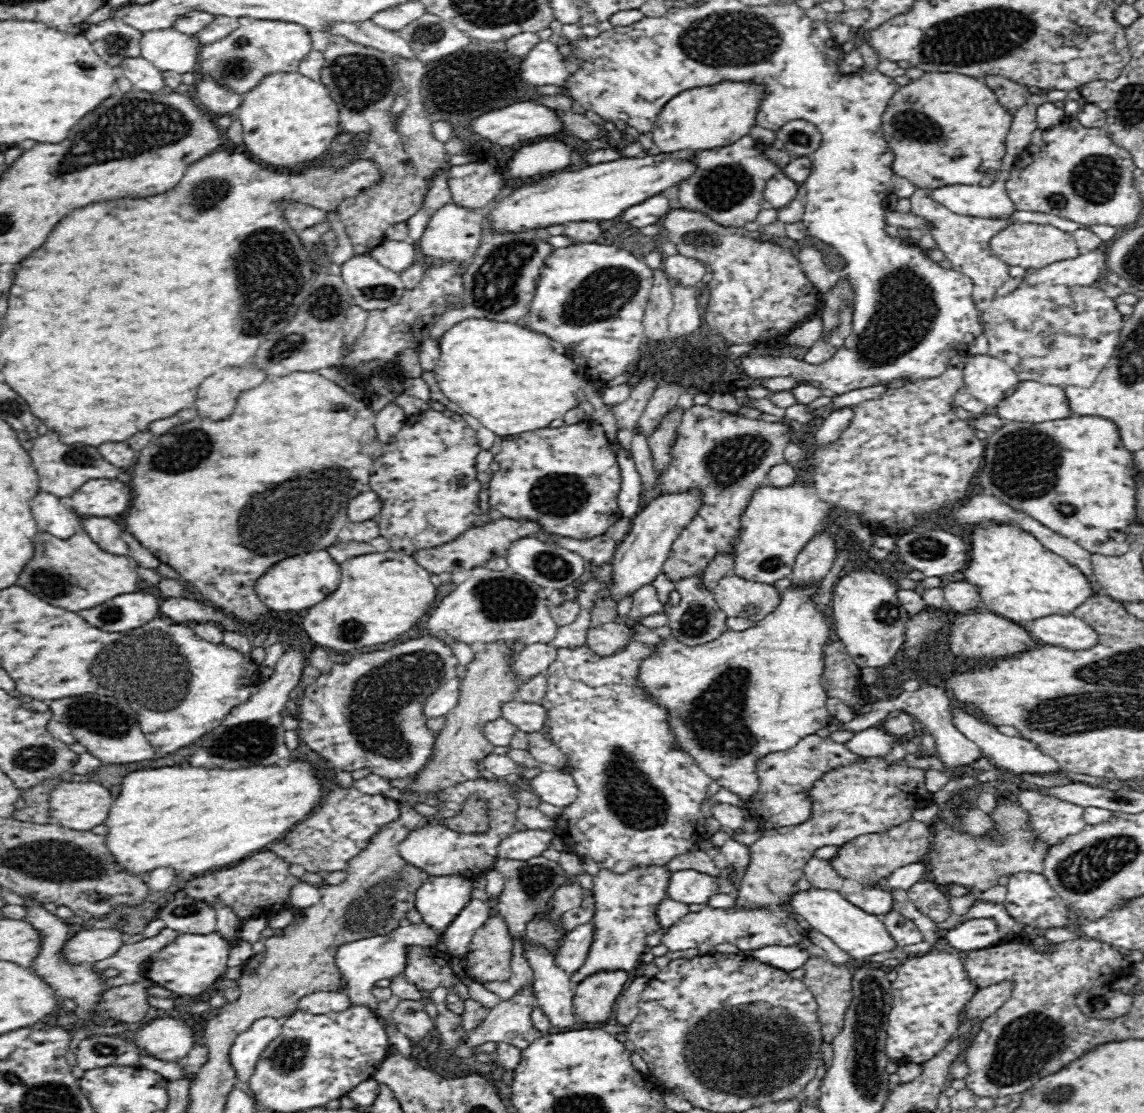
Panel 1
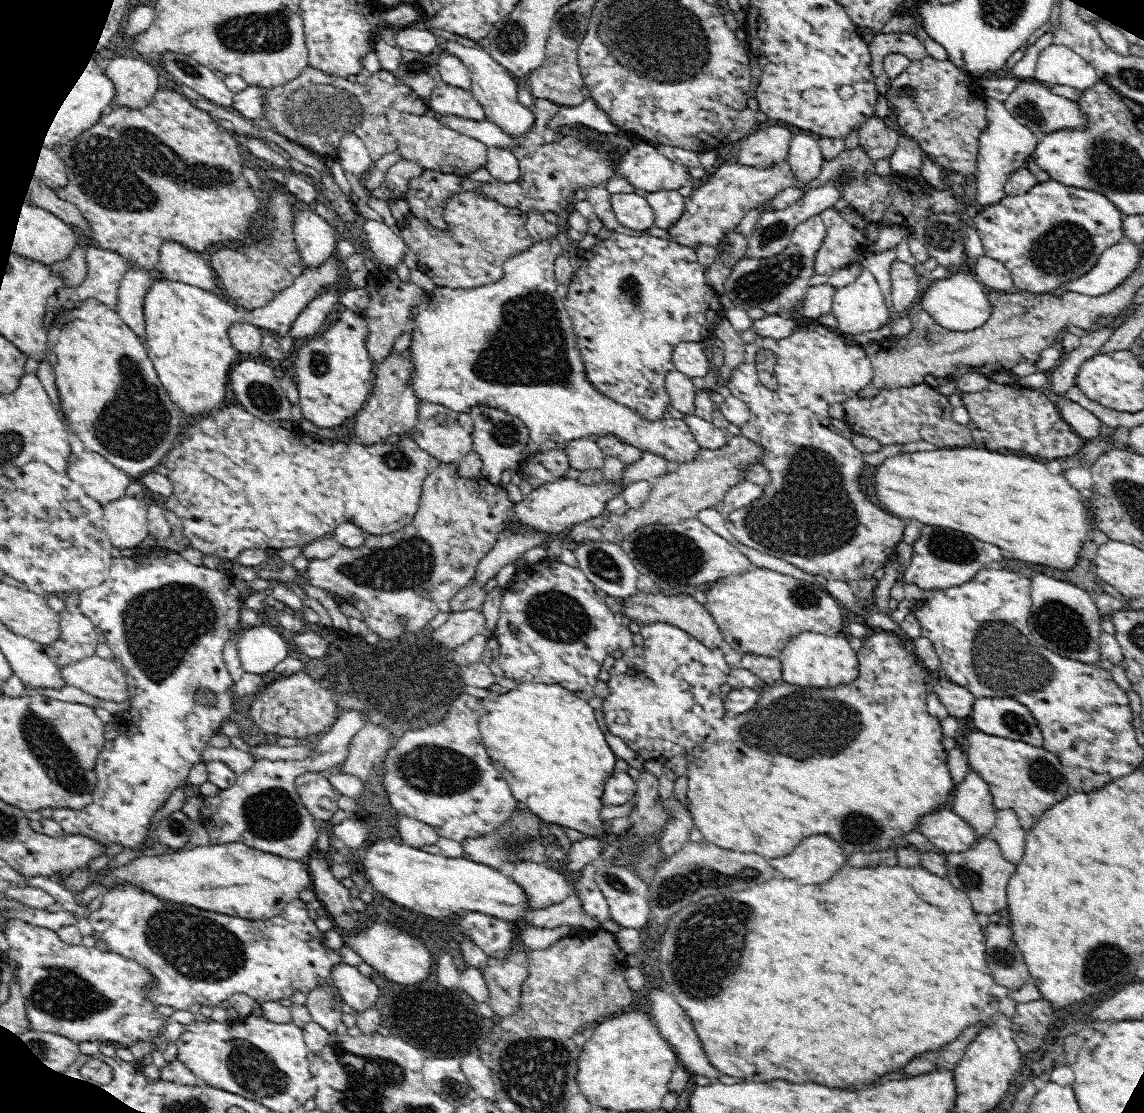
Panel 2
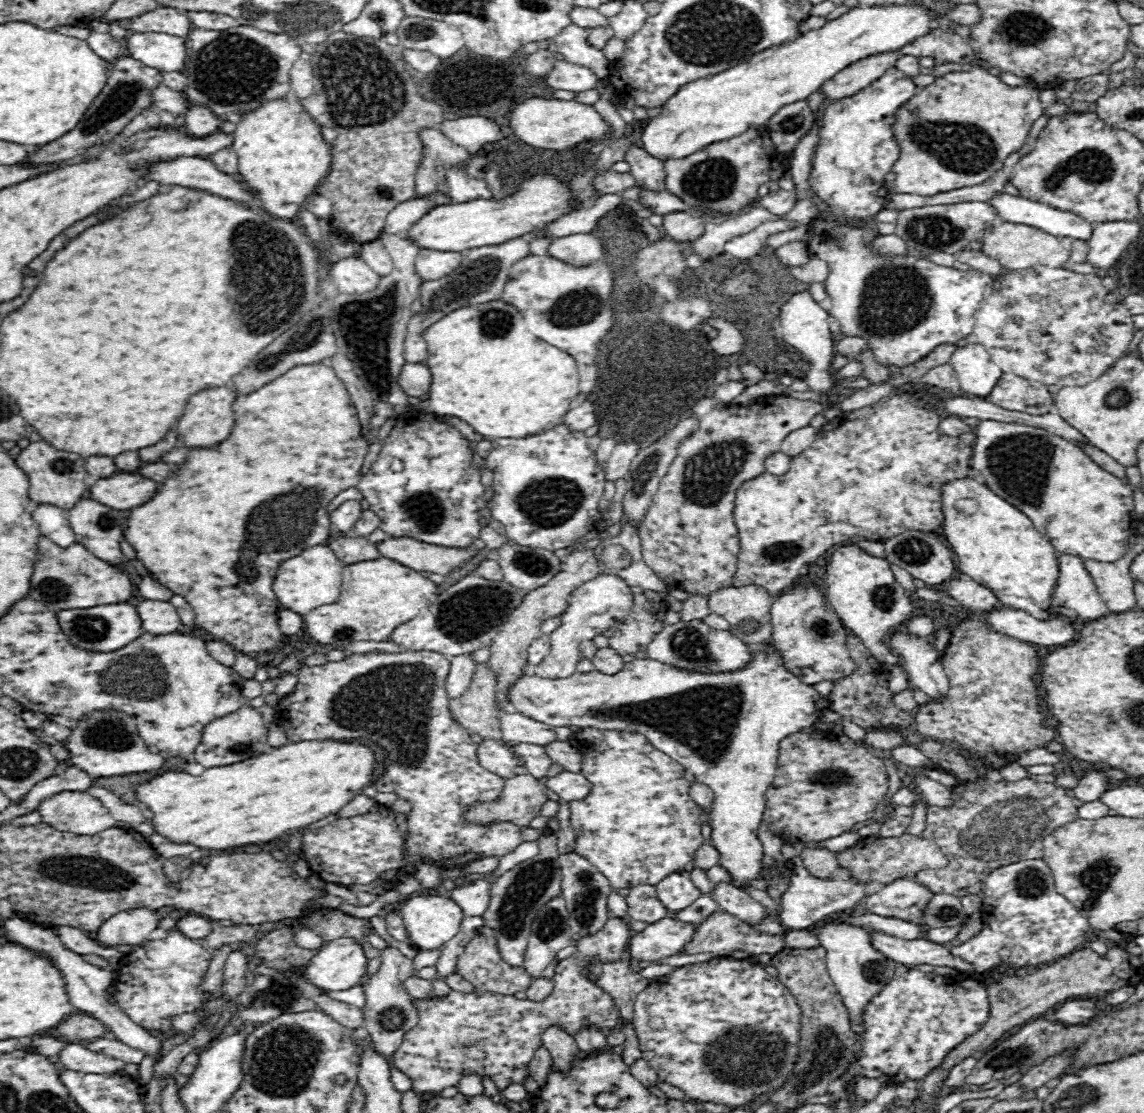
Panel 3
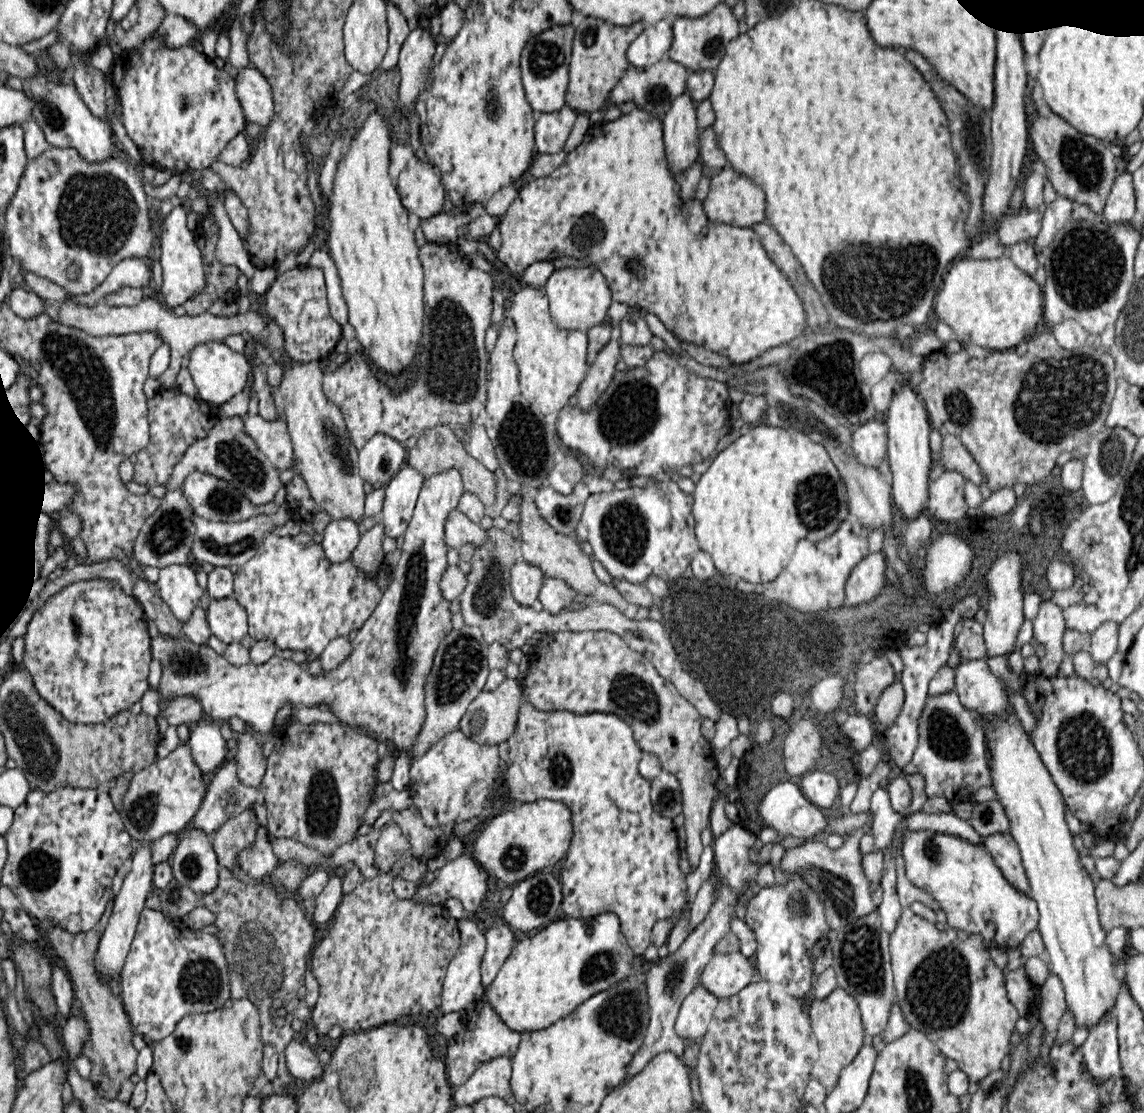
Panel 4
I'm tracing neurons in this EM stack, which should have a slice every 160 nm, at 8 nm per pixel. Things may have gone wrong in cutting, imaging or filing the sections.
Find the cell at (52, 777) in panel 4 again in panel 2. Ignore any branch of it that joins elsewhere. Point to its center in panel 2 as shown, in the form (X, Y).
(557, 79)

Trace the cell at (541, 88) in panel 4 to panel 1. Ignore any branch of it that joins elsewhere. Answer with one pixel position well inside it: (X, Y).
(126, 612)

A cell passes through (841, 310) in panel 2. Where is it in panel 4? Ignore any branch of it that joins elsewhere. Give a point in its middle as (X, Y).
(218, 374)

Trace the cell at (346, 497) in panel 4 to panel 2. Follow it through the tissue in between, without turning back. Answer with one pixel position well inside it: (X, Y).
(732, 348)

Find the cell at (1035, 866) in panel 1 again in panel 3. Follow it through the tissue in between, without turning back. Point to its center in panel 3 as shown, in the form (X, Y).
(993, 824)

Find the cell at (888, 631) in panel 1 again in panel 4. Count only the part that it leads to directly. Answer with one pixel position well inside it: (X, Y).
(515, 845)

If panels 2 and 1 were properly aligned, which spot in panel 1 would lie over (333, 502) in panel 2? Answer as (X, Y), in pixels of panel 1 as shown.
(808, 491)

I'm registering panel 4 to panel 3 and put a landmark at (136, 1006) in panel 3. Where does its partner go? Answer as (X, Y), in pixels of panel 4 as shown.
(169, 77)

